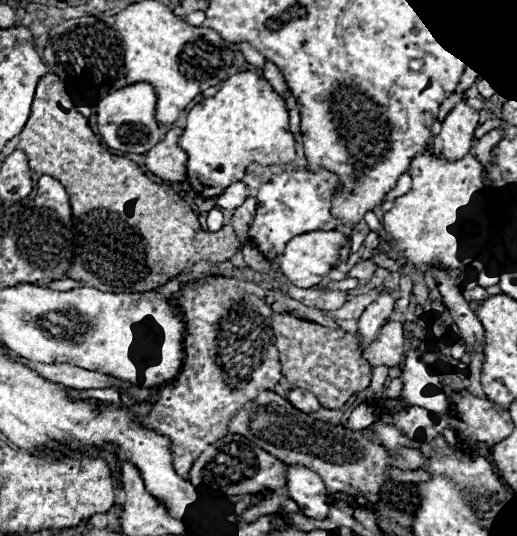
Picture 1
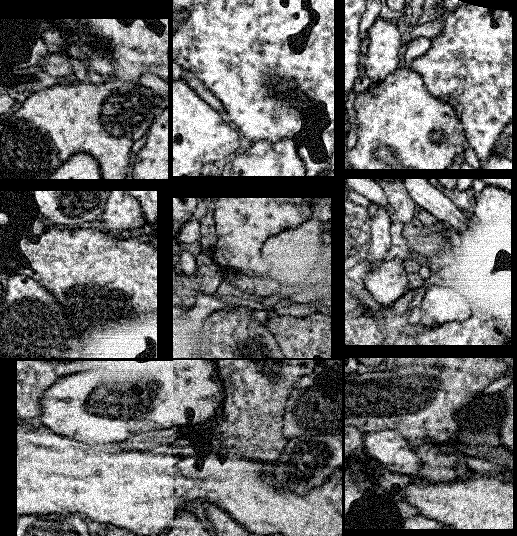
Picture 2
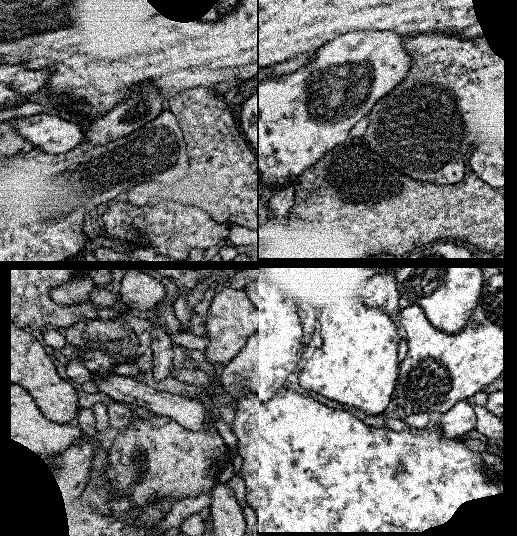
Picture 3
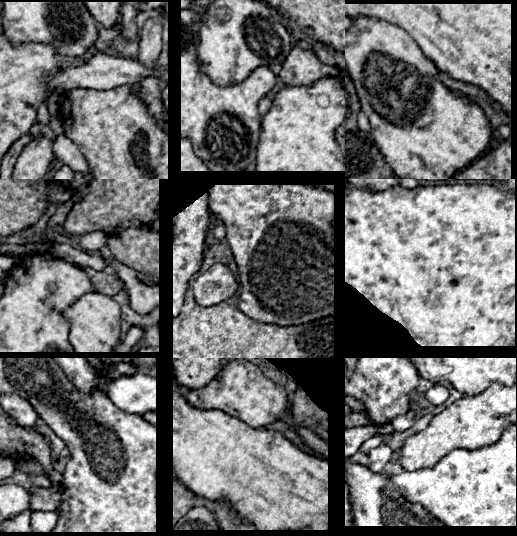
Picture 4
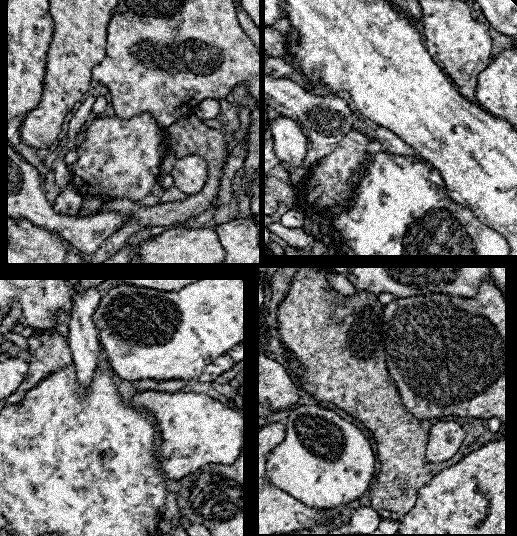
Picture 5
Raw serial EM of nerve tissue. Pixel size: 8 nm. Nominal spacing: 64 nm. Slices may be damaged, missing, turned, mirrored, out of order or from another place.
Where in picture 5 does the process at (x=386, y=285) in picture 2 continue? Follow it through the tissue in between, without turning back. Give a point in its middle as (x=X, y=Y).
(x=191, y=173)

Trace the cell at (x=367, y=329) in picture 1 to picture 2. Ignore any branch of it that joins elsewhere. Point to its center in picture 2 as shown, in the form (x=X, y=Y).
(x=380, y=241)

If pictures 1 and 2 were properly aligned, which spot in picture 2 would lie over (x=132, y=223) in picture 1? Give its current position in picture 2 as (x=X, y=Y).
(x=109, y=286)

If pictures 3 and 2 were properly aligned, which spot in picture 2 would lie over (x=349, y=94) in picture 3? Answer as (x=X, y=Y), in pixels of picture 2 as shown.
(x=118, y=386)

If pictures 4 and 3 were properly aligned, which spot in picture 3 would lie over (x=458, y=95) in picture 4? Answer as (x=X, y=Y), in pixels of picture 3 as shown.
(x=270, y=80)

